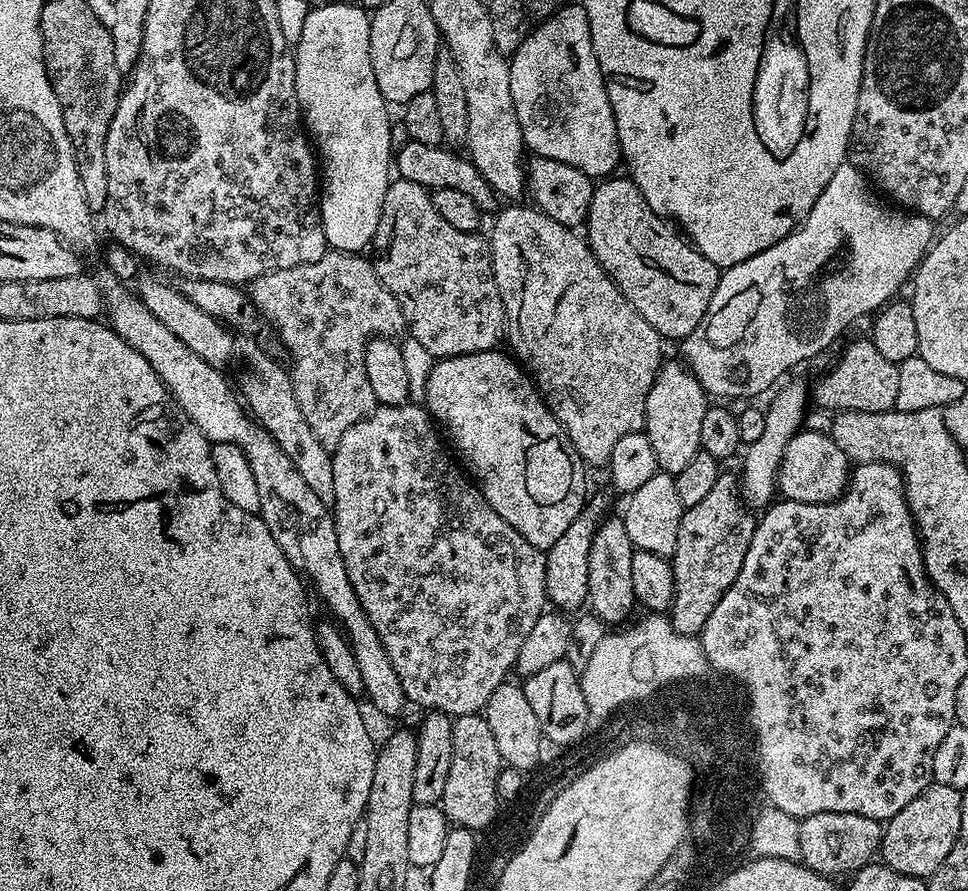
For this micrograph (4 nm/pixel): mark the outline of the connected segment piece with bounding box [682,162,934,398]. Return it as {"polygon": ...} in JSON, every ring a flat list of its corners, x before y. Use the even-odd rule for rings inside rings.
{"polygon":[[851,162,840,164,838,170,834,170,834,178,830,178,830,182,826,182,826,190,822,190,822,194,818,194,818,202,814,202,810,214,800,223,800,227,794,229,789,236,782,238,774,246,762,250,762,254,754,254,754,258,746,258,746,262,738,262,721,271,720,281,714,290,714,298,710,298,708,312,697,328,689,336,685,336,682,341,682,347,684,347,683,363,688,371,696,377,698,383,704,387,704,391,709,397,756,396,759,392,766,391,779,376,786,375,791,368,798,367,803,360,812,360,819,352,826,351,855,320,862,319,867,312,869,314,875,313,889,303,899,293,896,291,904,283,904,287,909,283,910,277,915,273,920,261,924,259,924,253,932,247,934,243,932,228,934,228,933,221,926,219,925,216,901,210,881,199,870,187,864,173,854,167]]}

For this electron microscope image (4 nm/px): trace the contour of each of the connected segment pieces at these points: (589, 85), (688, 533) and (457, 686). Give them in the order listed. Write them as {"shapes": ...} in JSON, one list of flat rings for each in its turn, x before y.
{"shapes":[[[565,3,529,32,526,39,511,53,510,98,514,98,514,110,522,126,524,147,529,153,542,158,554,158,554,162,566,162,593,178,608,178,622,164,618,130,614,122,614,110,610,106,604,75,598,66,594,46,590,38,590,26,583,3]],[[728,470,721,471,718,482,714,482,714,490,710,490,710,494,706,494,706,498,698,502,698,506,685,508,682,514,682,526,678,526,678,546,670,558,676,591,672,595,670,621,674,630,683,636,696,636,703,632,706,618,710,618,714,606,718,606,722,594,730,590,734,578,738,578,742,562,746,558,746,550,750,546,750,538,756,529,757,517,751,514,753,515,738,491,737,473,735,476]],[[412,402,377,407,366,418,354,422,354,426,342,434,338,446,332,452,334,492,330,511,332,521,336,524,338,550,350,586,354,588,354,594,374,630,384,632,380,641,383,643,388,640,388,644,396,644,396,636,412,636,412,632,420,632,420,664,444,664,444,704,452,704,456,696,464,696,468,704,460,704,460,716,470,716,479,713,490,694,494,694,494,690,509,679,518,658,518,650,522,650,522,642,526,642,526,634,530,634,534,622,538,622,538,618,546,611,546,556,541,549,530,546,530,542,526,542,526,538,522,538,522,534,518,534,510,522,502,519,484,501,479,487,452,465,451,458,440,449,440,440,432,427,432,417,423,407]]]}

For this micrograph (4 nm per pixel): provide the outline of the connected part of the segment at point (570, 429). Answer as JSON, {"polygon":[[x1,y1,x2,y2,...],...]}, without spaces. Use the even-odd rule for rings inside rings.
{"polygon":[[535,206,527,207,501,207,490,235,494,282,506,317,506,344,508,340,511,355,530,373,585,465,605,467,621,438,643,429,646,400,662,367,662,337,630,306,579,231,554,222]]}

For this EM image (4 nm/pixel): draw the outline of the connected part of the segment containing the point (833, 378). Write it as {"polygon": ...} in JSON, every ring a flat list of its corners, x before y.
{"polygon":[[870,338,858,340,850,345,832,373,821,382,816,396,814,392,814,404,817,404,815,407,833,414,850,410,891,412,895,409,897,398,898,365,890,362,890,358,884,357]]}

